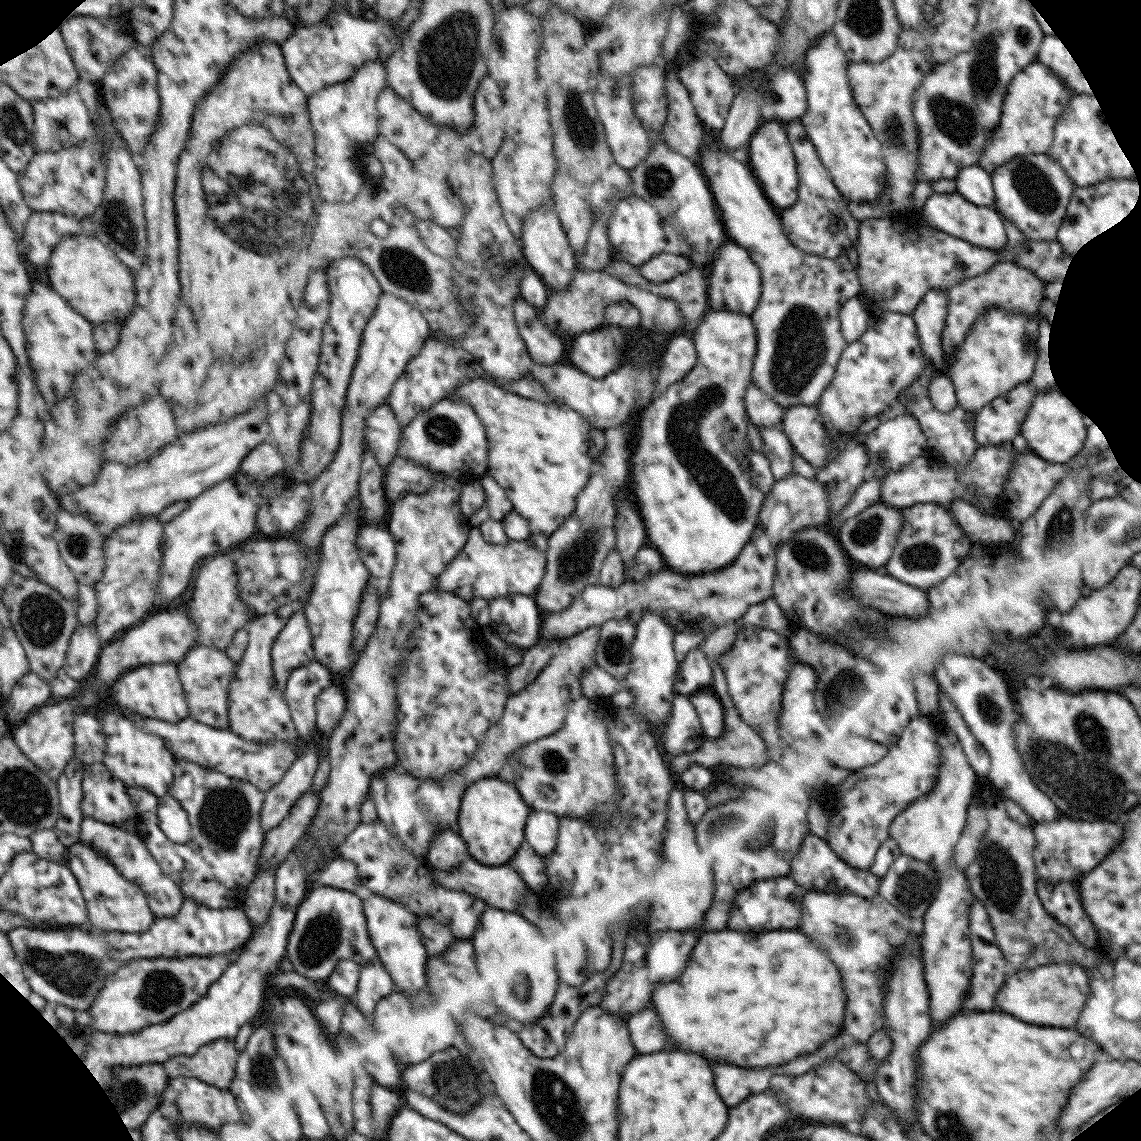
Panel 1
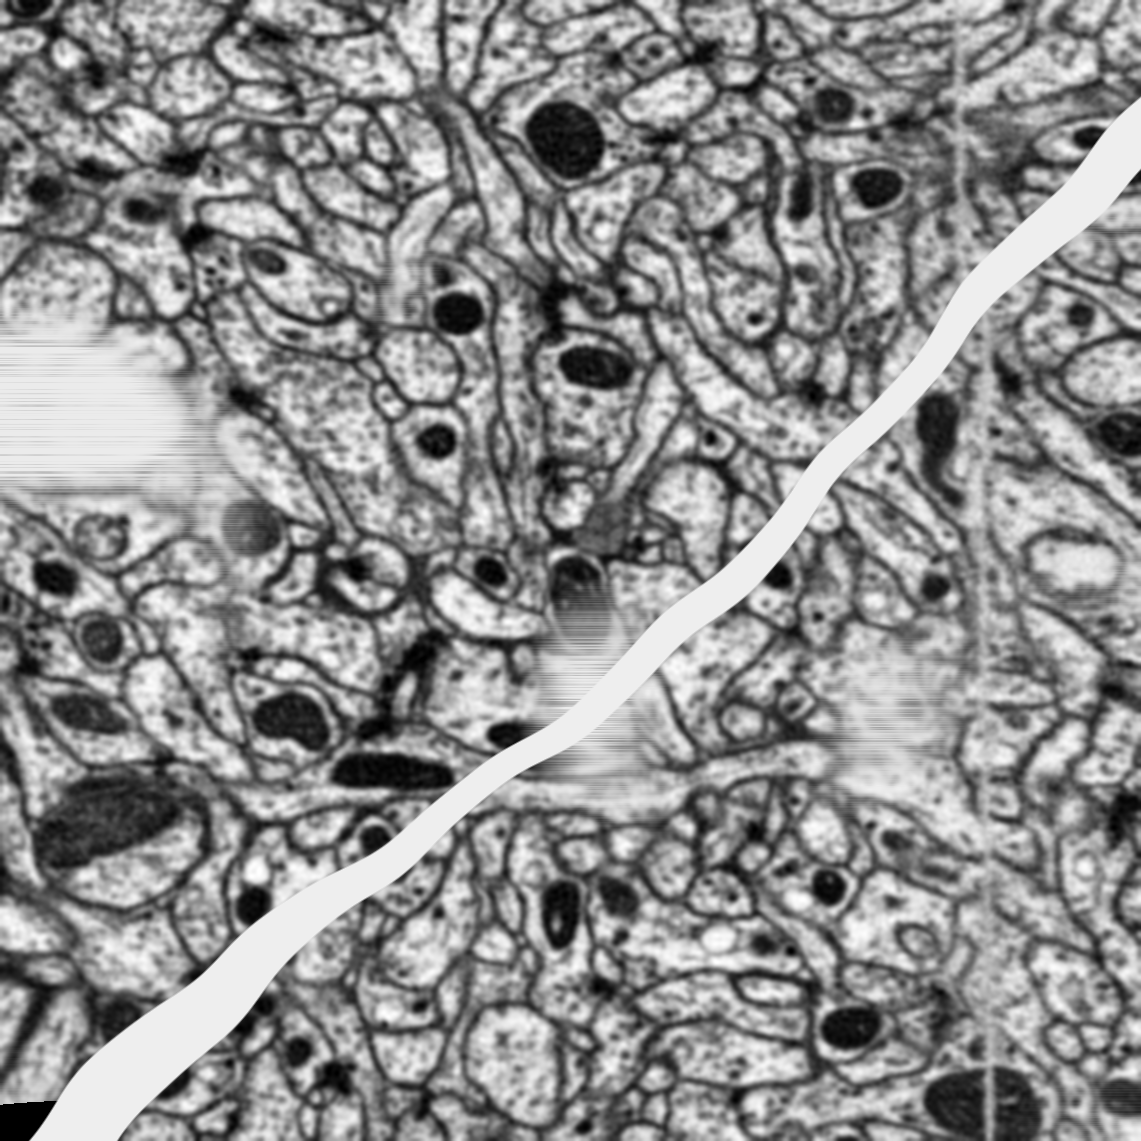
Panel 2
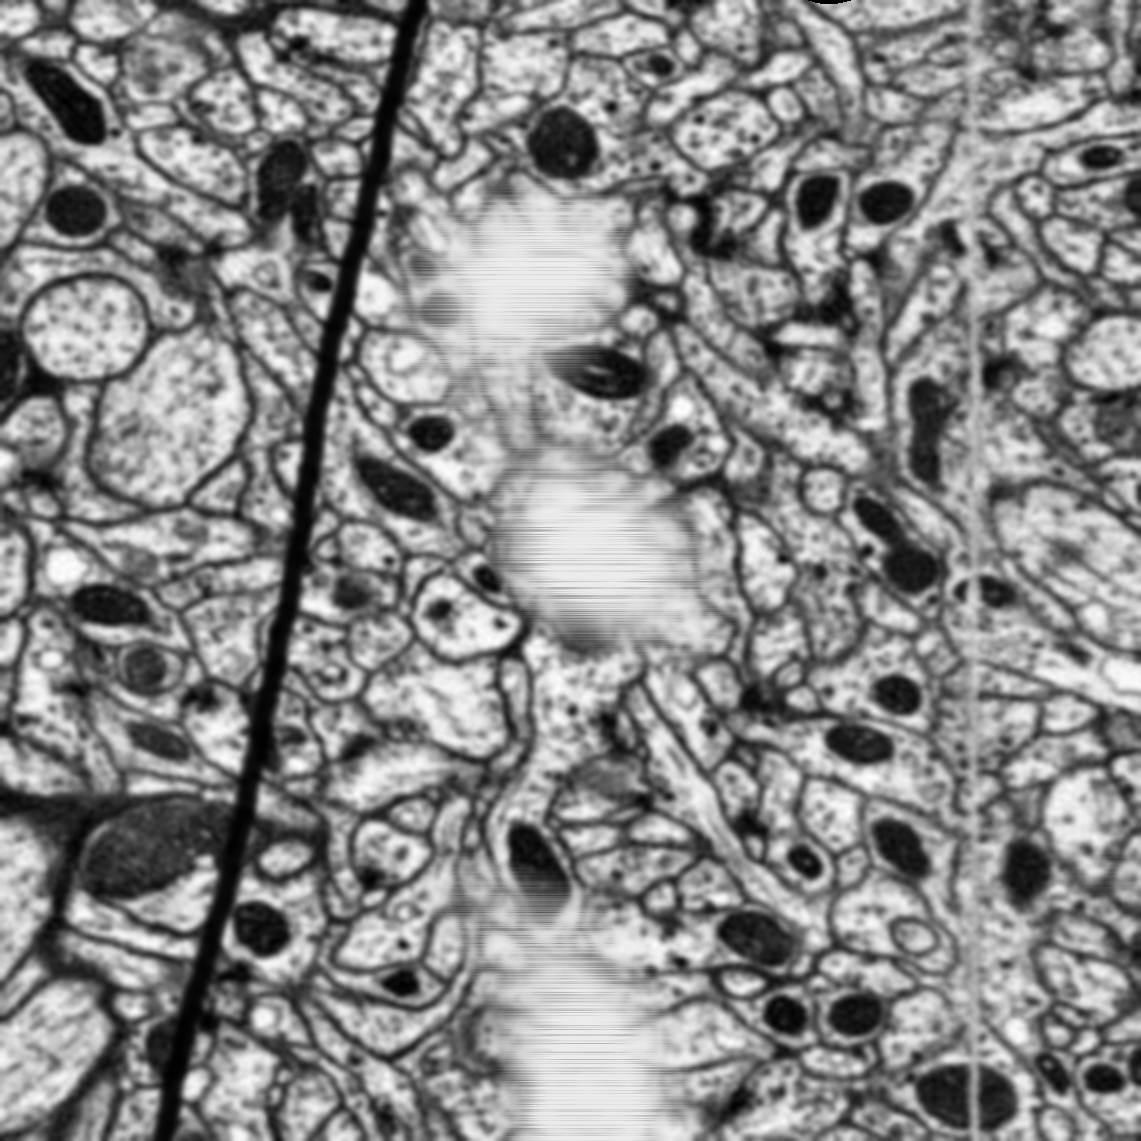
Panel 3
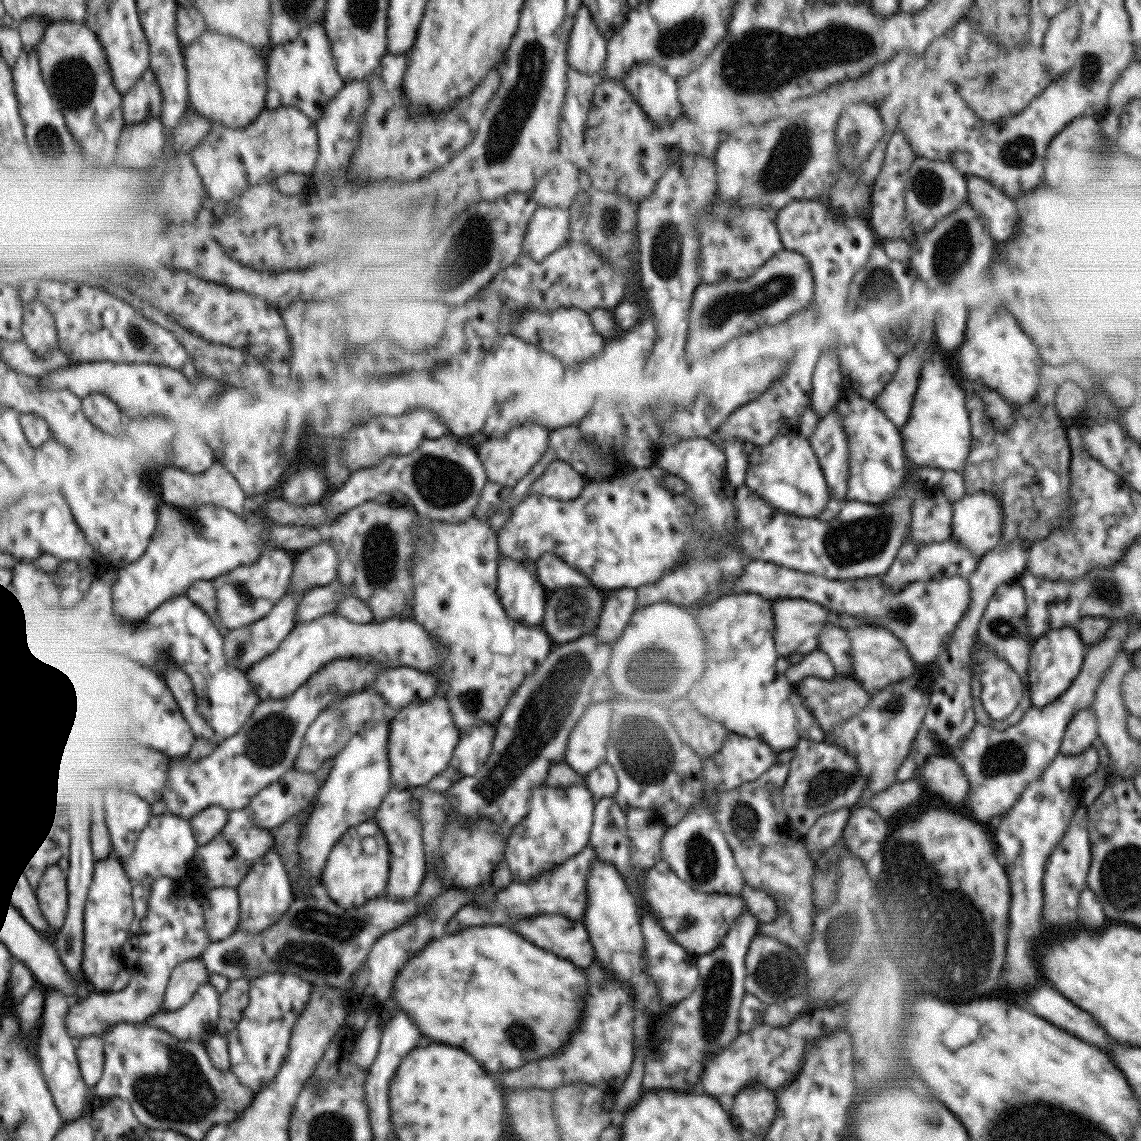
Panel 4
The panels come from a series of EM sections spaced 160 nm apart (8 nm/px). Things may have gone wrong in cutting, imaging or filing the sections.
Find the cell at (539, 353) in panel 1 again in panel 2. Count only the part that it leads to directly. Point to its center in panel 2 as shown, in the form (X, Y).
(796, 701)

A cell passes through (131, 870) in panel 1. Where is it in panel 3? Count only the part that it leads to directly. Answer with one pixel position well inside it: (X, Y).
(615, 37)

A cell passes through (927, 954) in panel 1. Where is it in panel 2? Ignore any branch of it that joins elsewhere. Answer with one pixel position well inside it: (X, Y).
(166, 707)

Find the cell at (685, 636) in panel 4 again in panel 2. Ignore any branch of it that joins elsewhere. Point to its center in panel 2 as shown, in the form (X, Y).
(477, 617)

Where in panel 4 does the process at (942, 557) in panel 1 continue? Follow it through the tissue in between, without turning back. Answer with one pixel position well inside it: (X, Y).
(880, 660)

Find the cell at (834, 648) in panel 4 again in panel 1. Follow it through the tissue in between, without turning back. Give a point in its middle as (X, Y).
(870, 536)

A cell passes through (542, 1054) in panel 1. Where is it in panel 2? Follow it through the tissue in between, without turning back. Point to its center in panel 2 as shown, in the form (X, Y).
(218, 262)

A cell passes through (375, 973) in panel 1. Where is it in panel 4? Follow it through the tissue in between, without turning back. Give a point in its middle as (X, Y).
(275, 804)

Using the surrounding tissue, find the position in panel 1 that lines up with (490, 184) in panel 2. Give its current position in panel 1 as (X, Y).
(305, 859)

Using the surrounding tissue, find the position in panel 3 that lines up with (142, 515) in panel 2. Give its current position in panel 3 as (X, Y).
(179, 541)

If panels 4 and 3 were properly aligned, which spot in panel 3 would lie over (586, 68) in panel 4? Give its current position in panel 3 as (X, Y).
(1055, 700)

